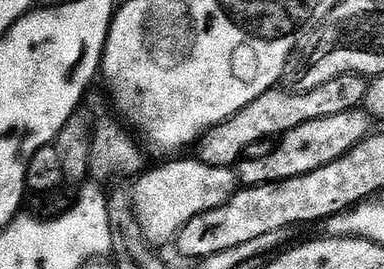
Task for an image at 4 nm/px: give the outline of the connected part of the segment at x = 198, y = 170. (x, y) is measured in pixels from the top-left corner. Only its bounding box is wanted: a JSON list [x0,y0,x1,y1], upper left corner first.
[135,158,237,245]

